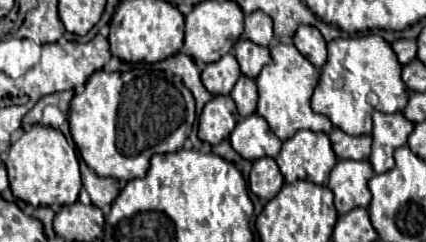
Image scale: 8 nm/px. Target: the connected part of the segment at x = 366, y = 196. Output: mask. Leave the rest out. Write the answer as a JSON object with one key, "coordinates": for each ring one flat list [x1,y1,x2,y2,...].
{"coordinates":[[337,161,333,167,327,187,335,195,335,207,339,215,355,207,367,207,371,201,371,191,367,189,367,181,375,175,369,161]]}

